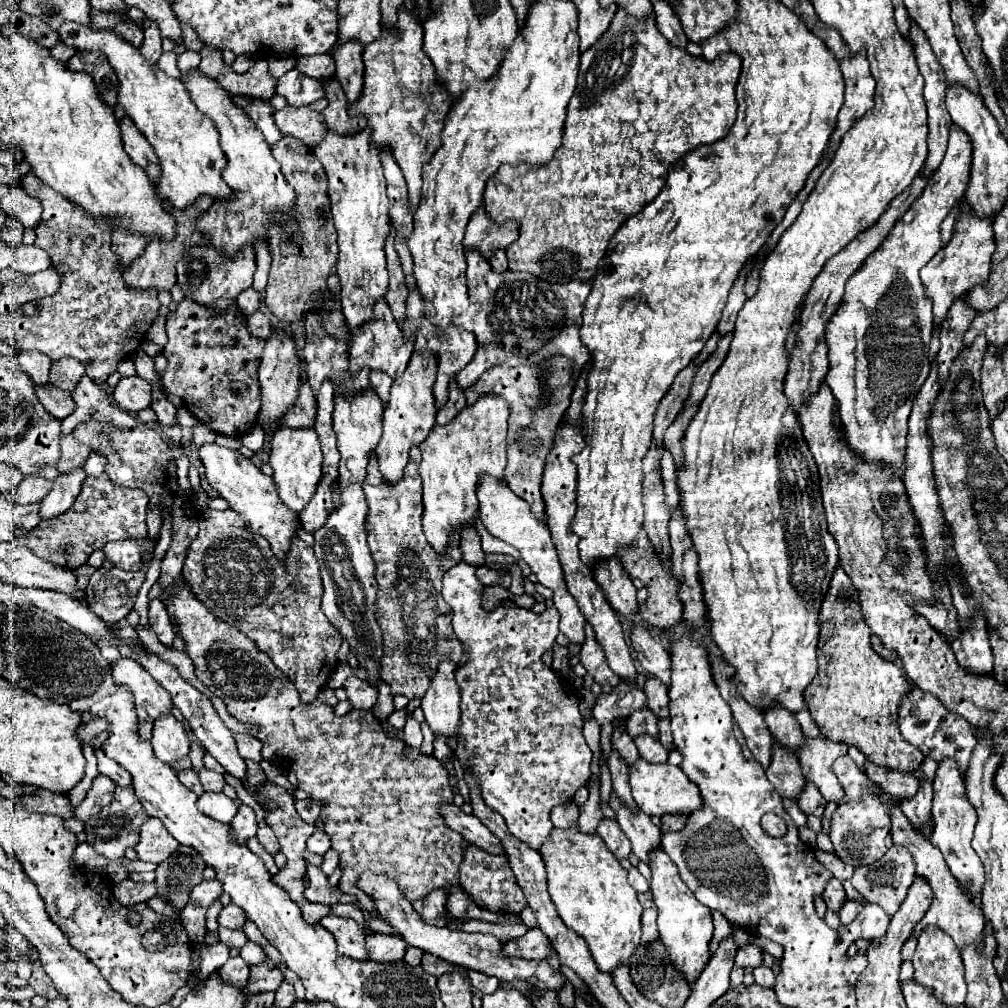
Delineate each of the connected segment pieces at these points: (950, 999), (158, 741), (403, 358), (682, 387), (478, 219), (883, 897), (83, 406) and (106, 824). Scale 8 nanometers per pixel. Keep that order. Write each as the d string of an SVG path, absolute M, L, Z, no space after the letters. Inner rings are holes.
M927 926L917 940L917 950L913 956L913 966L915 966L915 982L933 988L935 996L945 1002L947 1006L957 1006L965 1002L965 994L967 994L967 986L965 986L965 978L963 978L963 962L961 962L961 954L959 948L955 948L955 942L951 940L951 936L947 936L941 928L931 928Z
M163 714L155 720L151 746L155 756L167 764L173 764L175 760L189 754L187 732L173 714Z
M377 300L375 302L375 308L373 308L373 320L369 320L367 324L363 324L363 328L351 328L351 350L349 350L349 372L355 374L361 370L361 364L369 364L371 370L383 370L387 372L391 378L397 378L405 372L407 368L407 362L409 362L409 356L413 352L413 340L405 340L404 335L401 334L401 328L399 332L395 332L395 326L393 326L393 316L391 316L391 310L387 308L387 300Z
M689 364L683 372L679 372L669 394L663 398L663 402L657 410L657 416L655 416L655 426L653 426L653 438L657 442L663 442L661 438L663 438L665 430L675 422L681 408L685 406L685 400L691 390L691 378L695 378L697 370L699 370L699 364Z
M481 206L467 224L463 246L465 250L477 248L485 258L489 258L495 250L507 248L519 236L519 222L507 220L503 224L495 224L485 208Z
M891 846L887 850L887 856L883 856L875 864L857 866L853 872L853 878L851 878L855 890L867 902L875 902L881 908L885 908L887 914L895 914L899 910L899 904L905 900L907 890L913 880L915 880L915 862L913 862L911 852L907 852L907 848L903 848L903 846Z
M87 376L81 378L81 382L77 384L77 388L71 396L77 404L77 410L69 418L61 420L61 436L65 436L67 432L73 432L81 422L89 422L89 420L99 420L103 424L111 424L121 430L127 430L127 428L139 424L139 420L135 416L131 416L129 412L115 406L109 400L109 394L105 390L101 390Z
M115 788L115 796L113 796L111 804L107 808L103 808L99 814L91 816L91 820L87 820L87 826L85 826L87 842L99 854L103 854L107 860L119 862L127 848L135 848L135 844L139 842L139 828L147 820L149 820L149 816L143 810L143 806L139 804L135 790L133 788L131 790L129 788Z

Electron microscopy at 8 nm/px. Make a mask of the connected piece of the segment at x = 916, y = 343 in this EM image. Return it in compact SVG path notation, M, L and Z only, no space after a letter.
M955 124L951 126L951 134L949 134L949 146L947 146L947 154L941 162L941 166L933 172L927 188L923 190L923 194L911 204L911 208L897 220L895 228L889 232L889 236L885 238L885 242L863 262L863 266L847 280L847 288L845 288L845 298L839 306L839 310L835 312L835 316L829 320L827 324L827 346L829 346L829 372L827 372L827 378L825 382L829 384L833 396L837 398L839 402L839 408L841 408L841 422L845 426L845 438L849 442L849 446L859 452L865 460L877 464L877 462L883 462L885 466L893 468L893 472L897 474L903 474L905 472L905 436L907 436L907 420L909 420L909 414L911 414L911 406L915 402L915 396L919 394L919 388L923 386L927 374L929 374L929 340L931 340L931 330L933 330L933 314L931 314L931 300L925 298L925 288L921 284L921 278L919 278L919 270L931 260L931 256L935 256L935 252L939 252L941 248L941 236L939 236L939 226L941 222L945 220L945 216L949 214L949 210L953 208L953 204L965 194L967 190L967 182L969 182L969 170L971 170L971 140L967 140L967 134L961 130L961 128L955 128Z

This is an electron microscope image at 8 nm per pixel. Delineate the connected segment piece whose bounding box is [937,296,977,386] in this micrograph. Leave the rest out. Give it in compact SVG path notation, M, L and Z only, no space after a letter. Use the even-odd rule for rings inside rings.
M965 296L959 298L943 326L941 326L941 350L939 350L939 356L937 356L937 366L939 366L939 384L943 386L947 382L947 376L949 376L949 368L951 368L951 362L955 360L955 356L959 356L959 352L963 350L963 334L967 332L967 328L971 326L971 320L975 318L975 310L971 310L967 304L965 304Z

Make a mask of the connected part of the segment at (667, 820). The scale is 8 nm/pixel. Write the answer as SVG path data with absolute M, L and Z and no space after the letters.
M667 814L667 816L661 816L661 832L679 832L685 822L687 822L689 816L683 816L683 814Z

